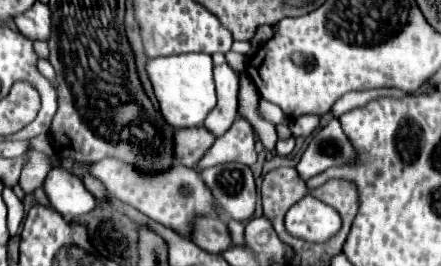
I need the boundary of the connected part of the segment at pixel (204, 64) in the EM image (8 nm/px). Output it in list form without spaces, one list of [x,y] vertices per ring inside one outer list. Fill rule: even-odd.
[[[186,53],[186,55],[148,59],[146,73],[152,81],[162,117],[174,129],[202,125],[206,115],[216,105],[216,89],[212,81],[212,57],[206,53]]]

